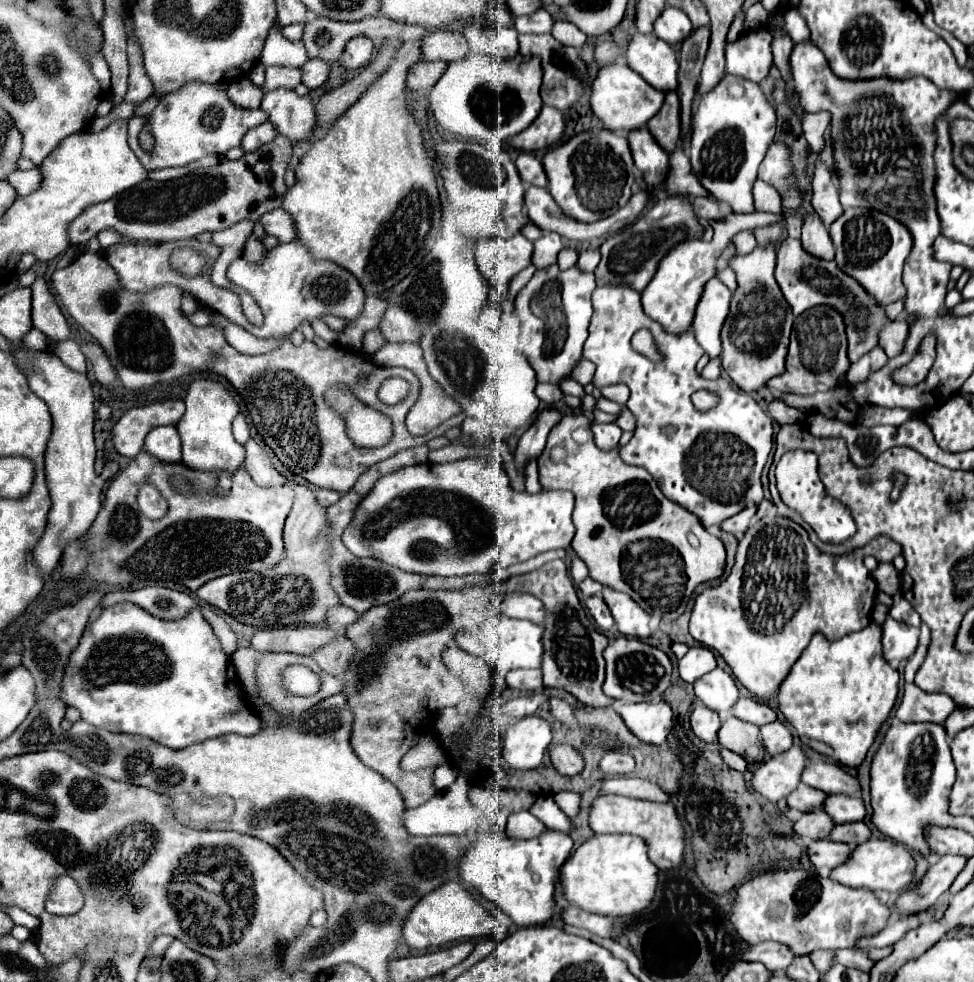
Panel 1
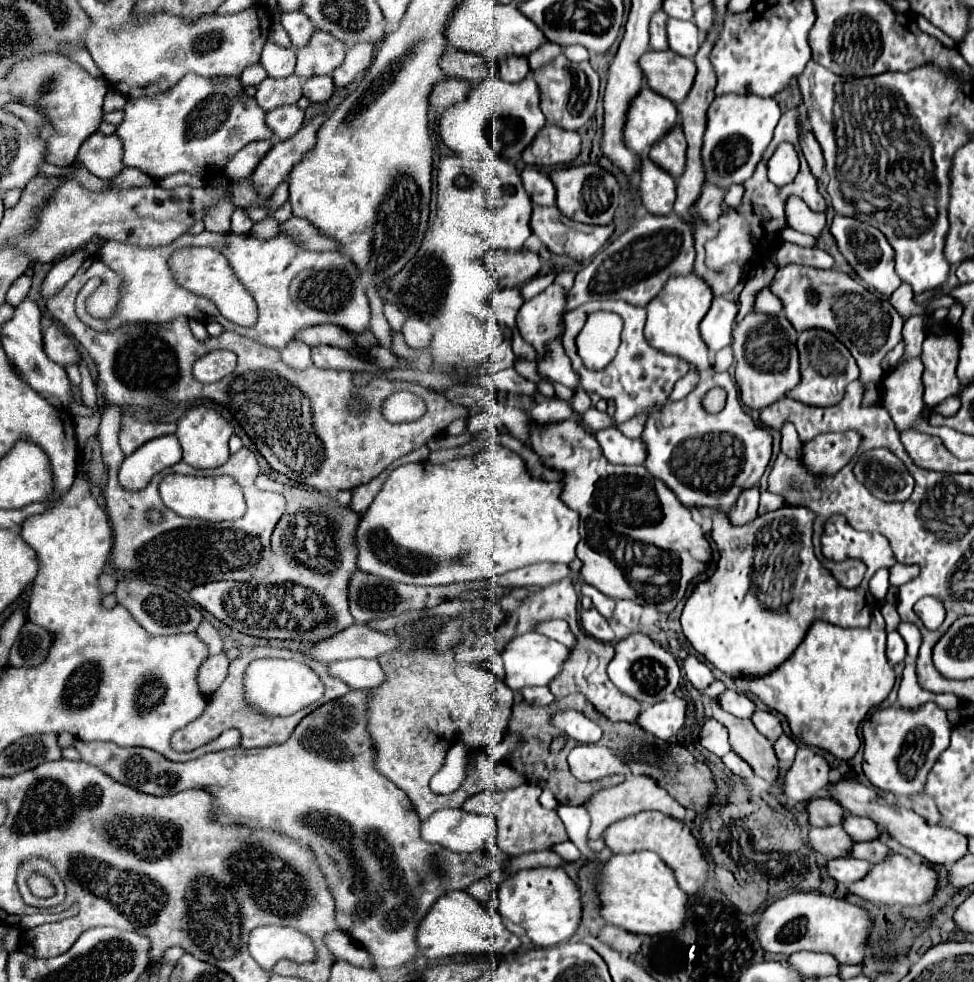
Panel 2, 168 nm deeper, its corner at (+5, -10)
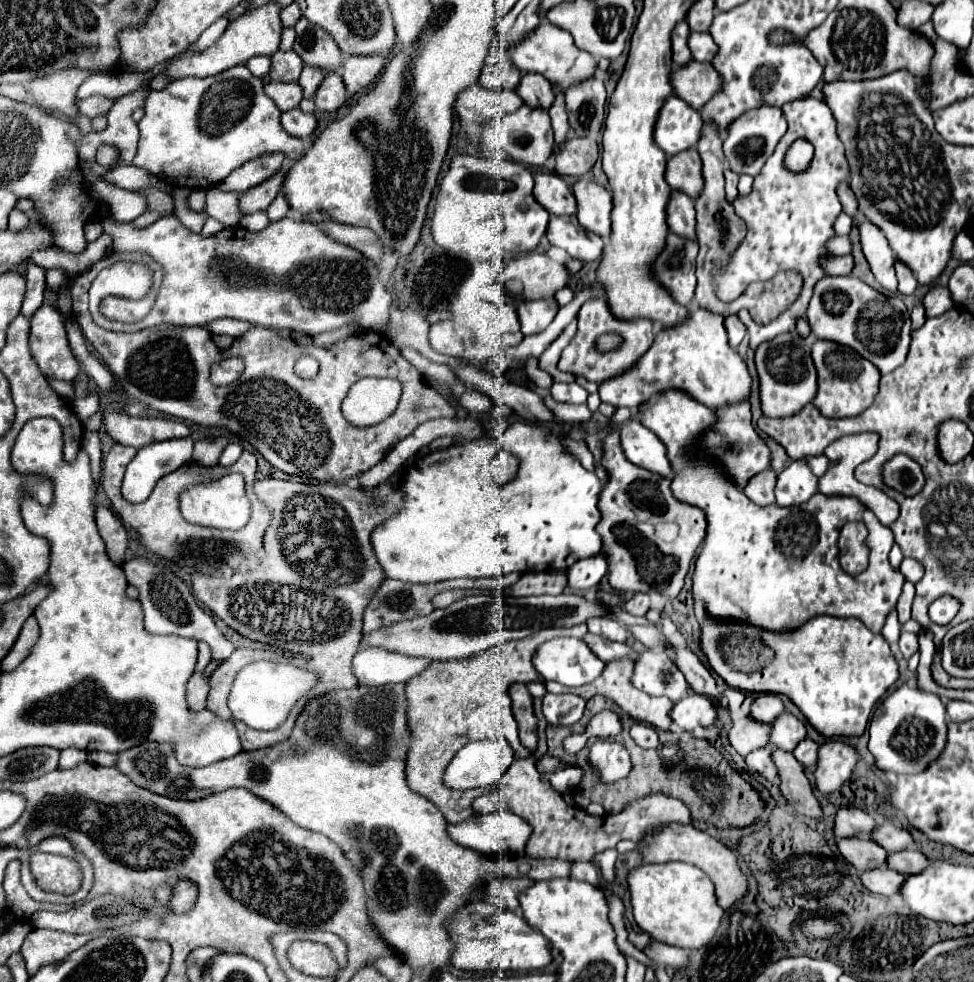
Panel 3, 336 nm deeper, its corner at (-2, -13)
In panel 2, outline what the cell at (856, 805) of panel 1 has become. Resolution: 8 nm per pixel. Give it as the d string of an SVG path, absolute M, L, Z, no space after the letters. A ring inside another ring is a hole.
M847 814L843 818L843 830L847 830L847 834L851 834L851 838L855 842L863 842L863 840L873 840L879 836L879 828L875 822L871 822L871 818L859 818L853 814Z

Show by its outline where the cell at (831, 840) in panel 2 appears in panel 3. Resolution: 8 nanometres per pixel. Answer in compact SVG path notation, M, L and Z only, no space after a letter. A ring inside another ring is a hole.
M858 837L840 839L838 849L858 871L886 867L888 853L872 839L858 839Z

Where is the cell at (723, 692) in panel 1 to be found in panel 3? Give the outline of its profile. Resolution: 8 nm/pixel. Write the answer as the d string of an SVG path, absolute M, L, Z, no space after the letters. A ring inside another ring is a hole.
M764 693L764 695L758 695L758 699L754 701L750 715L752 715L756 721L772 723L782 711L784 711L782 699L780 699L778 695L774 695L774 693Z

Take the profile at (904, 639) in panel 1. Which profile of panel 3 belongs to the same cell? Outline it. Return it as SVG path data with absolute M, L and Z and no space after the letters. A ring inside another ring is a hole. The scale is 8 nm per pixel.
M902 631L902 635L900 635L900 643L898 643L898 645L900 645L900 651L902 651L904 659L910 659L910 657L918 651L918 635Z

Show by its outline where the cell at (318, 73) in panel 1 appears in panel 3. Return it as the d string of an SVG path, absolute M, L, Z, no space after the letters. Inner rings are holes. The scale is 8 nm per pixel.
M328 73L316 91L314 97L316 107L322 111L336 111L342 107L344 99L346 99L346 87L342 77L338 73Z

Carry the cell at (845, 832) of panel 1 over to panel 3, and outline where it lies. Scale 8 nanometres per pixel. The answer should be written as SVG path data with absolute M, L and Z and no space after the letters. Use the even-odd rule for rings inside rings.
M906 849L906 851L898 851L898 853L890 853L888 865L894 871L914 875L914 873L920 873L922 869L926 869L926 865L930 865L930 861L918 849Z

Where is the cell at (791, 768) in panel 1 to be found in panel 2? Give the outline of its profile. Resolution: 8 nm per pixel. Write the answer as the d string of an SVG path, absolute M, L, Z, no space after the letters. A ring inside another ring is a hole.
M801 746L797 756L787 770L783 780L783 794L789 804L805 802L821 792L829 782L829 764L823 756L815 754L811 748Z

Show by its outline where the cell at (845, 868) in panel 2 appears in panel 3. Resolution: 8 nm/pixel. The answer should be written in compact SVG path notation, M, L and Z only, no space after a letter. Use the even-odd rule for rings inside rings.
M882 867L882 869L870 869L870 871L862 873L864 887L870 889L872 893L886 895L886 897L900 895L902 881L906 881L906 877L902 873L886 869L886 867Z

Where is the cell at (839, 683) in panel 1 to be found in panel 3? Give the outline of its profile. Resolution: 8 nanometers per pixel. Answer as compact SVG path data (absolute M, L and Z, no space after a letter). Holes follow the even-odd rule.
M708 613L702 615L700 649L702 649L704 657L708 659L710 667L734 689L756 691L756 693L768 691L768 693L778 693L778 695L790 697L800 707L800 711L806 715L806 719L826 737L858 737L858 735L862 735L874 705L898 679L898 663L890 653L888 641L882 635L874 635L858 619L814 617L806 625L802 625L802 629L796 629L794 633L770 633L770 661L766 661L766 665L762 665L762 669L734 669L734 665L730 665L730 661L726 657L726 649L718 647L718 641L722 641L722 637L726 637L726 625L732 625L732 621L714 621L712 617L708 617Z

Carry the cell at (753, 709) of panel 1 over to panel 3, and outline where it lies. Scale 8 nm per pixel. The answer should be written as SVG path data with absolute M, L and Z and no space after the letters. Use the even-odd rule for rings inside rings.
M782 713L774 723L772 723L772 735L770 743L778 749L784 751L794 751L798 741L806 737L806 725L794 717L792 713Z

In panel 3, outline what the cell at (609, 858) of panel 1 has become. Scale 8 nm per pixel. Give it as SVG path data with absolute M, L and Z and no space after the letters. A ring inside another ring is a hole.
M662 863L642 865L628 875L632 893L634 921L642 931L650 933L654 941L682 947L688 951L706 947L720 927L724 909L718 905L714 883L702 869L688 863Z

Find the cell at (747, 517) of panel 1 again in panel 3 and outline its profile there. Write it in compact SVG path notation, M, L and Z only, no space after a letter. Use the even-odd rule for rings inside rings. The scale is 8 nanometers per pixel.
M768 469L768 471L762 471L762 473L754 475L746 483L744 495L750 501L754 501L754 503L758 503L758 505L764 507L764 505L770 505L770 503L776 501L774 499L774 485L776 485L776 473L772 469Z

